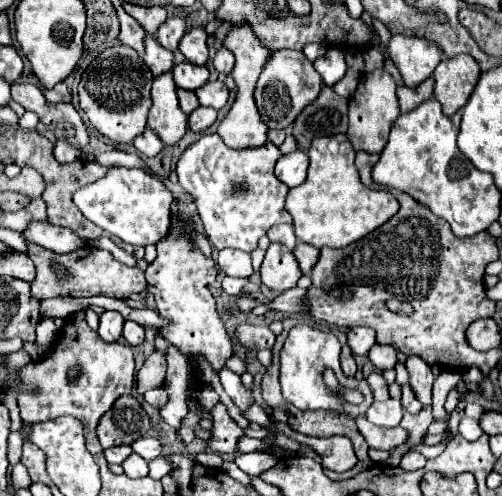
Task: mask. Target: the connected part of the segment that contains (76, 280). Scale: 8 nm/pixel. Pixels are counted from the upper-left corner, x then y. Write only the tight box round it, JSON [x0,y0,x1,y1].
[28,243,146,301]

